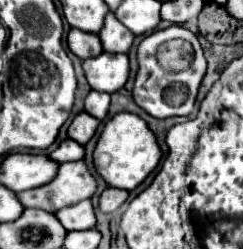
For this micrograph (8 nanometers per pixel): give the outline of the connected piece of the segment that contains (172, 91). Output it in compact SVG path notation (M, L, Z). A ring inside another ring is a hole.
M172 25L168 29L162 29L162 31L154 31L152 35L148 35L140 47L138 47L138 63L140 63L140 69L136 73L136 83L134 83L134 101L146 111L150 113L152 117L158 117L158 119L166 119L166 117L172 117L172 115L190 115L194 105L196 105L196 97L198 97L198 89L202 85L202 79L206 75L206 69L208 69L208 61L204 57L204 51L200 47L200 41L198 41L198 35L192 33L190 29L186 27L180 27L180 25ZM170 39L186 39L192 43L194 47L194 61L188 69L180 71L180 73L168 73L156 59L156 51L158 47L164 43L164 41L170 41Z

